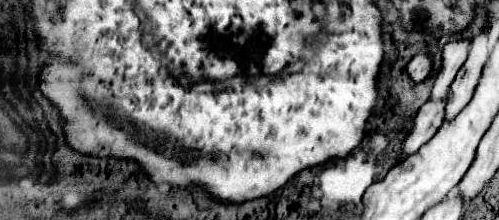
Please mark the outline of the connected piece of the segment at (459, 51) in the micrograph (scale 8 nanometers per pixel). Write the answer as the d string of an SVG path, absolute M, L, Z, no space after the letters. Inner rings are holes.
M464 33L450 37L450 41L444 45L442 67L438 71L438 77L436 77L436 83L432 89L432 99L442 99L446 95L458 69L464 65L466 57L468 57L468 47L470 47L470 39L466 39Z

